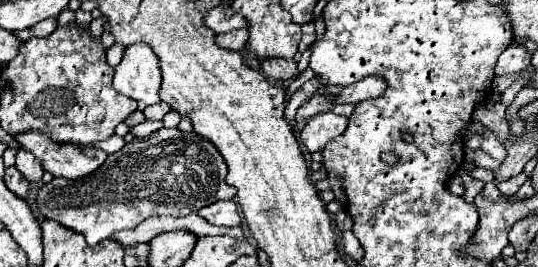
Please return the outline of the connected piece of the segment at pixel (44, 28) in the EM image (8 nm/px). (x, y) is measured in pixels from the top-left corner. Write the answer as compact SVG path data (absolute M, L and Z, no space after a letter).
M42 20L40 24L36 24L34 28L26 30L26 32L16 32L16 38L20 42L26 42L30 38L42 38L42 36L50 36L54 30L58 28L58 20Z

